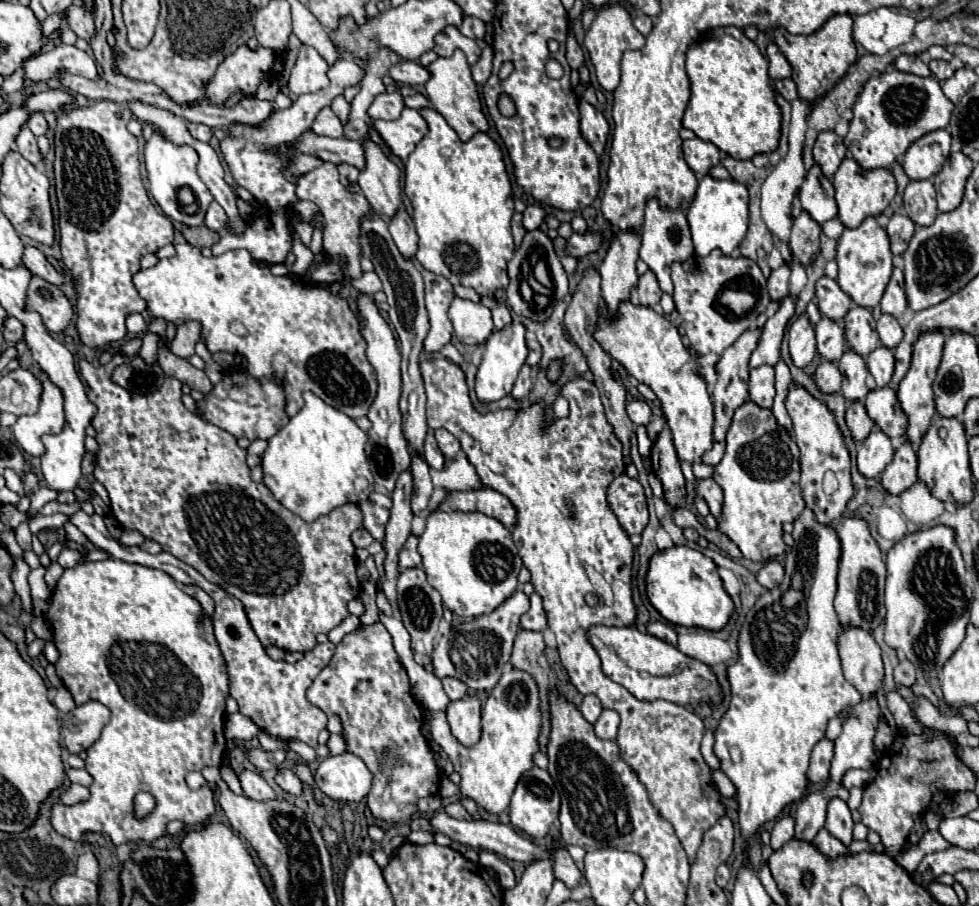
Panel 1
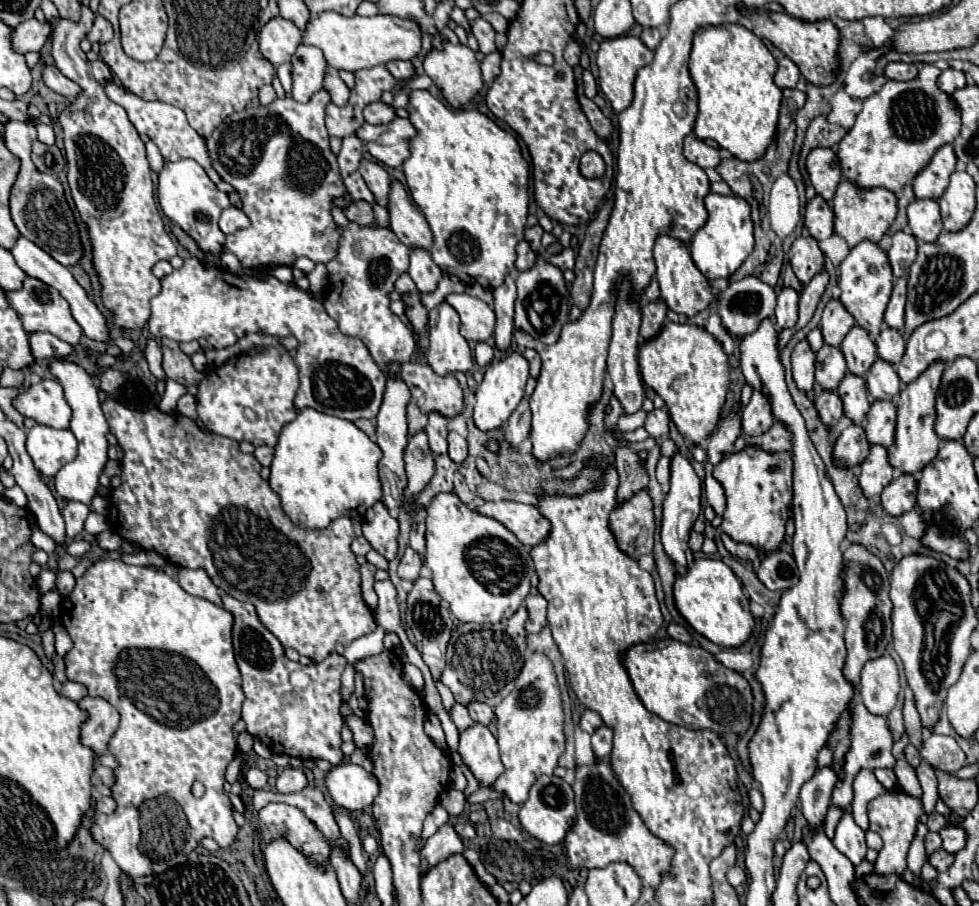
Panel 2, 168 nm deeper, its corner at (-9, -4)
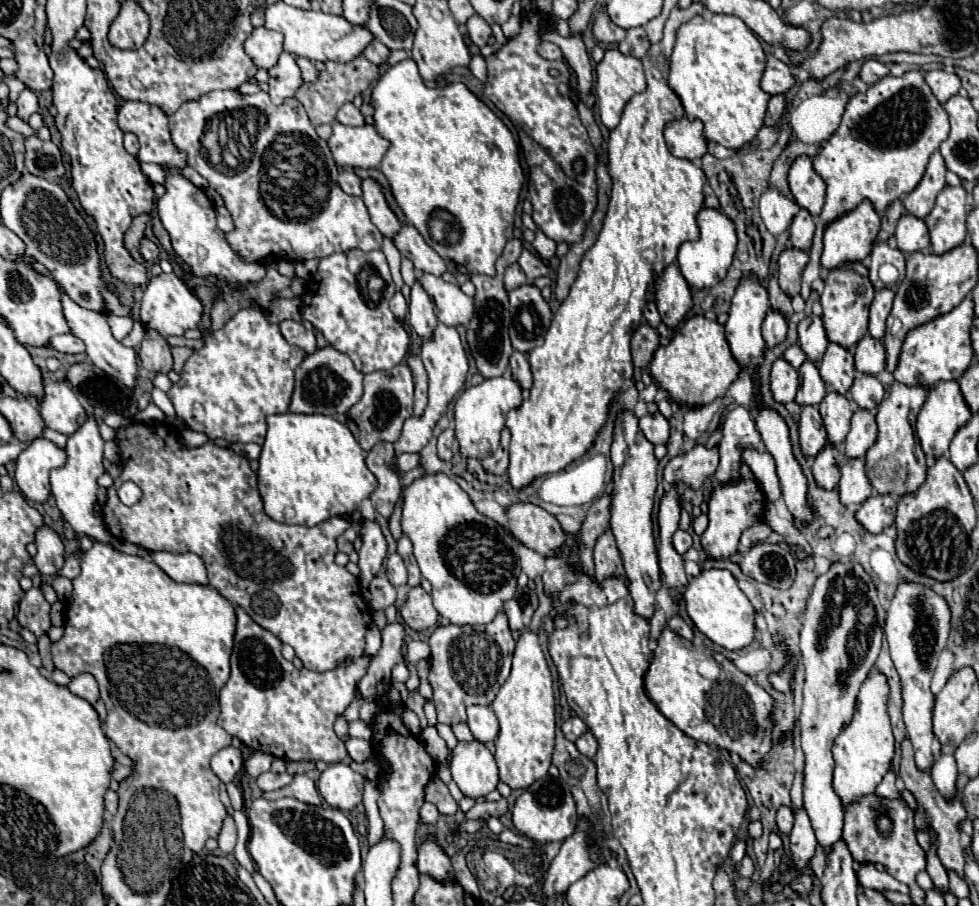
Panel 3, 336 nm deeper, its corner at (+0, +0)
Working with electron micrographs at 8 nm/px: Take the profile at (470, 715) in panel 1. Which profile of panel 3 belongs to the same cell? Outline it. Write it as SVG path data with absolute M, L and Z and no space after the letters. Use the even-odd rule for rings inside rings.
M478 741L458 743L452 755L450 773L464 797L478 799L496 789L498 767L494 755L486 749L486 745Z

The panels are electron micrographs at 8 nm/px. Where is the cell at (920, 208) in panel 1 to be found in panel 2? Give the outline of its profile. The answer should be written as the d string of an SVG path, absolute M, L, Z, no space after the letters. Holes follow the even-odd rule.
M915 199L907 207L907 217L911 233L919 241L933 241L943 229L939 203L935 199Z

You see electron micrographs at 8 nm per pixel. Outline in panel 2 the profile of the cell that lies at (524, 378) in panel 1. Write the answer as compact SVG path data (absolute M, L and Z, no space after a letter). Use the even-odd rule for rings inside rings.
M523 397L519 407L511 413L507 421L505 435L513 443L513 447L519 447L519 443L529 435L529 431L531 431L531 409L529 409L529 399Z

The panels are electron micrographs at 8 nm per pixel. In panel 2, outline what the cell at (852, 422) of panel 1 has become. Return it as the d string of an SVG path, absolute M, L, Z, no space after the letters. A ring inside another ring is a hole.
M849 425L839 437L837 437L837 443L835 443L835 459L841 463L841 465L847 465L847 467L857 467L865 461L867 453L869 453L869 441L865 437L865 429L861 425Z

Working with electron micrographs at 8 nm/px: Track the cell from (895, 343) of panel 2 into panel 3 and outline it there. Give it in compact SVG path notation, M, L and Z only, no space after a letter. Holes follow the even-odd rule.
M866 335L860 339L860 343L854 349L854 367L858 373L868 373L868 375L878 375L884 371L886 355L884 355L884 345L878 339L872 339Z

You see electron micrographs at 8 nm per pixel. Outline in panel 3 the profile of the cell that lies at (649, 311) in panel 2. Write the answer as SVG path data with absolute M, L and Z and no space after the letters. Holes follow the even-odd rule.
M642 321L642 325L632 335L632 359L636 367L648 369L654 351L658 349L658 341L660 341L658 333L646 321Z

